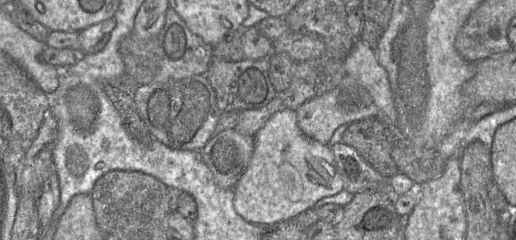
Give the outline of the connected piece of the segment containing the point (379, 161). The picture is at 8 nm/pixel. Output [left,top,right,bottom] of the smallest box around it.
[342,117,398,179]

